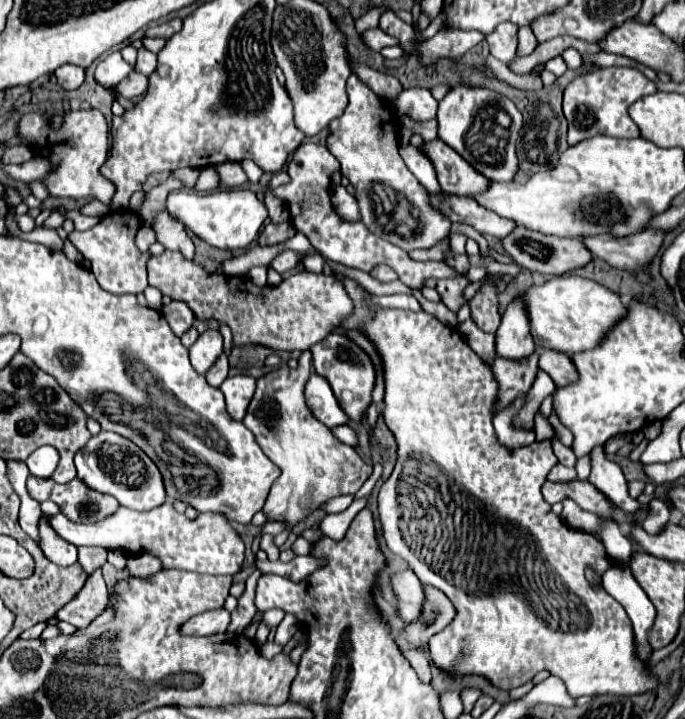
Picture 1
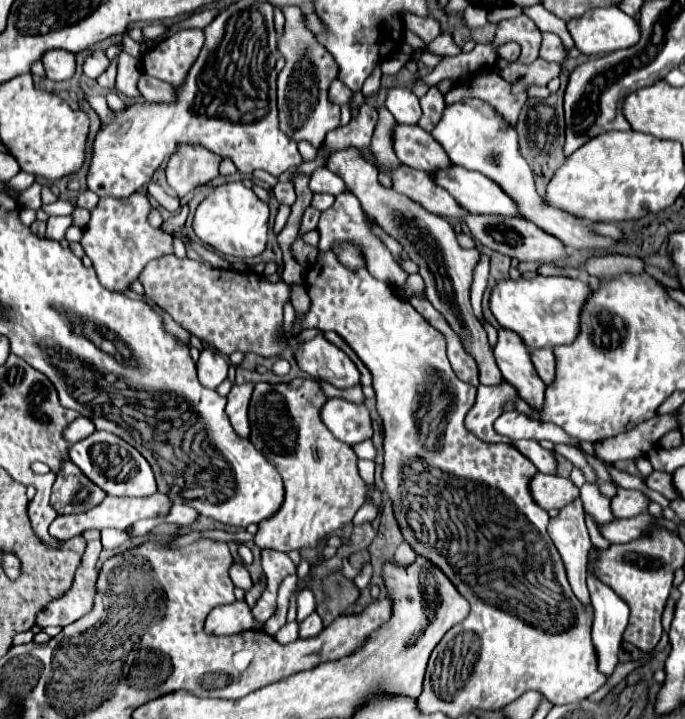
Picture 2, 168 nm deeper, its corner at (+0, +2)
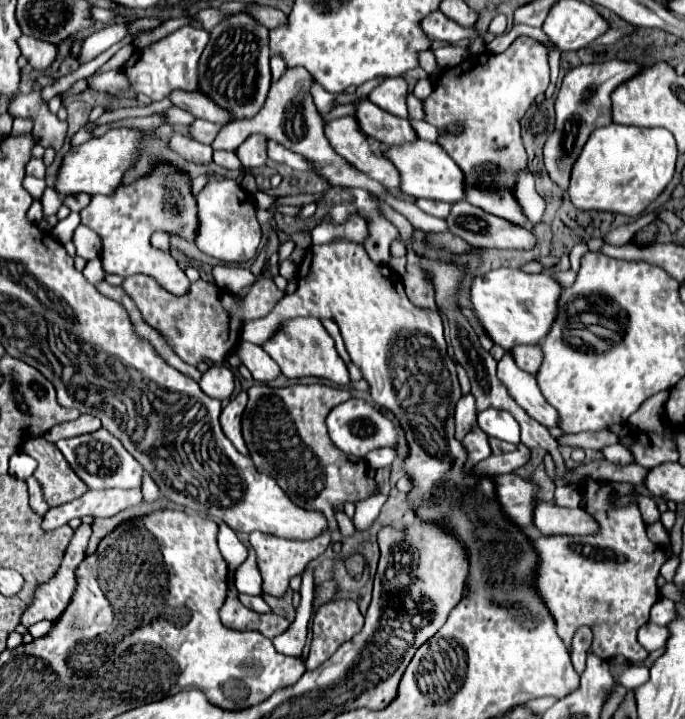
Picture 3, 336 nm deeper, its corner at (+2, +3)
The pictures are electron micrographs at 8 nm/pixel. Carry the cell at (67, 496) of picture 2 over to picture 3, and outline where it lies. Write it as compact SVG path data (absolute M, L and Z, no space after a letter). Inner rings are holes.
M31 437L19 447L21 453L31 455L37 461L33 477L43 489L47 505L59 505L77 499L87 491L85 483L77 479L75 471L69 467L55 443L49 443L45 437Z

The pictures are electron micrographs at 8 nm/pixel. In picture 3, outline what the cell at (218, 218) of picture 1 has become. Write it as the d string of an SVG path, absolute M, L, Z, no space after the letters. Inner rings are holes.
M233 179L209 181L197 195L199 205L199 229L195 245L225 263L247 263L255 257L261 241L261 227L255 219L255 201L251 193L245 193Z

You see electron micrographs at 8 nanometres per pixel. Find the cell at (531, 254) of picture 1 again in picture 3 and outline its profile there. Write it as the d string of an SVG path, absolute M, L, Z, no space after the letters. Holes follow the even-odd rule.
M465 201L453 203L445 221L449 225L449 233L465 239L473 247L531 249L535 245L535 237L529 229L513 227L513 223L483 213L479 207Z

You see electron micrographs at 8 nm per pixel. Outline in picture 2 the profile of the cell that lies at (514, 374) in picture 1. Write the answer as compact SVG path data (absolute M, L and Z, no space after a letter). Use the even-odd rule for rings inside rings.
M503 380L501 384L495 384L495 386L481 384L477 388L477 400L475 400L471 412L467 414L467 428L471 428L471 432L475 432L475 436L479 436L481 440L512 444L512 441L507 440L507 436L497 434L493 428L495 420L505 412L503 408L507 402L513 402L515 410L519 413L525 413L540 420L539 413L533 410L527 402L523 402L523 398L519 398L517 390L507 380Z

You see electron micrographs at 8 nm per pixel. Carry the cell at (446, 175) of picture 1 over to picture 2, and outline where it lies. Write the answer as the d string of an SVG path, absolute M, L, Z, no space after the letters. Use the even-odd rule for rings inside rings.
M397 124L393 132L393 146L397 158L417 170L423 170L433 176L433 172L451 168L449 156L439 148L437 140L419 126L401 126Z

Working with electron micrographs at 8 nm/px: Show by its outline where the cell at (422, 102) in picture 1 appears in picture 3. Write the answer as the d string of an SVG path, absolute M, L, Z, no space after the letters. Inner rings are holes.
M389 77L369 93L369 101L373 101L377 107L397 117L407 117L405 97L407 97L407 83L403 77Z

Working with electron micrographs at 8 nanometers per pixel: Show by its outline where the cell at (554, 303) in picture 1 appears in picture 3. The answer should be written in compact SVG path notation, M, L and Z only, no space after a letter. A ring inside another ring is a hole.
M501 267L485 273L483 277L475 277L469 289L471 309L481 323L483 331L491 337L495 345L501 345L505 351L515 345L539 345L549 331L555 309L557 309L557 295L561 295L561 285L545 273L525 273L521 269Z

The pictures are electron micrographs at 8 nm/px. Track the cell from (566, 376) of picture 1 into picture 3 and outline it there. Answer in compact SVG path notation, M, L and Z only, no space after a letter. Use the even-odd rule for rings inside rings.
M521 345L521 347L513 347L511 355L517 363L519 369L527 371L527 373L537 373L537 367L541 365L541 347L539 345Z

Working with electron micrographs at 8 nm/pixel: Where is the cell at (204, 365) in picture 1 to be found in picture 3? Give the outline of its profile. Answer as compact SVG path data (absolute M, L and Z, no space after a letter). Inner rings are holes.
M213 365L209 367L207 373L203 373L201 381L199 381L201 391L205 391L205 395L213 397L213 399L229 399L233 393L233 373L227 367L221 365Z

